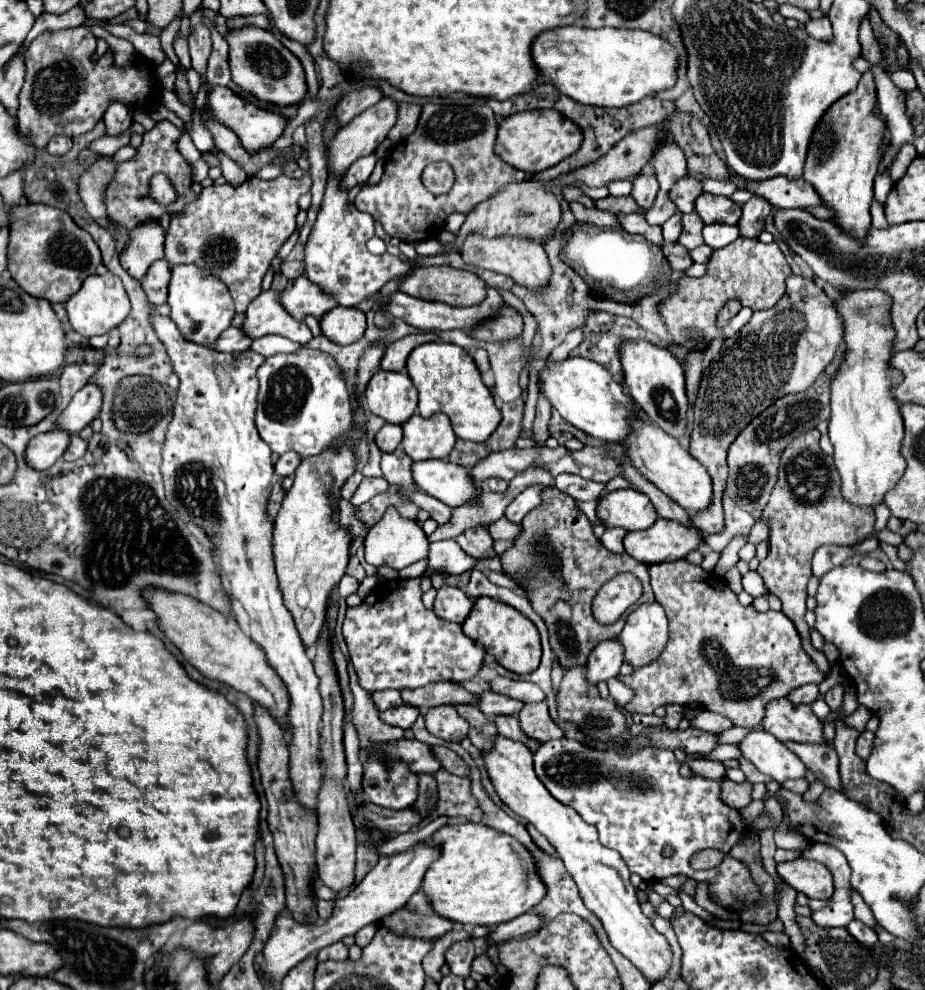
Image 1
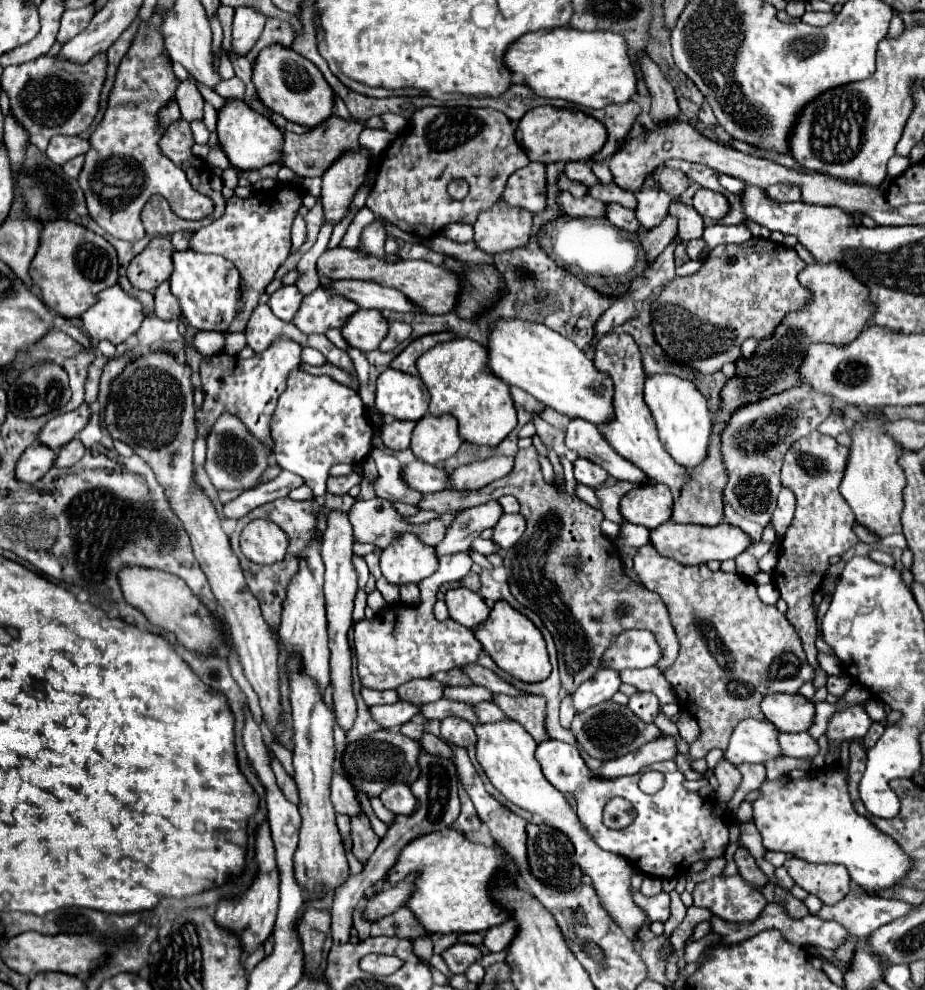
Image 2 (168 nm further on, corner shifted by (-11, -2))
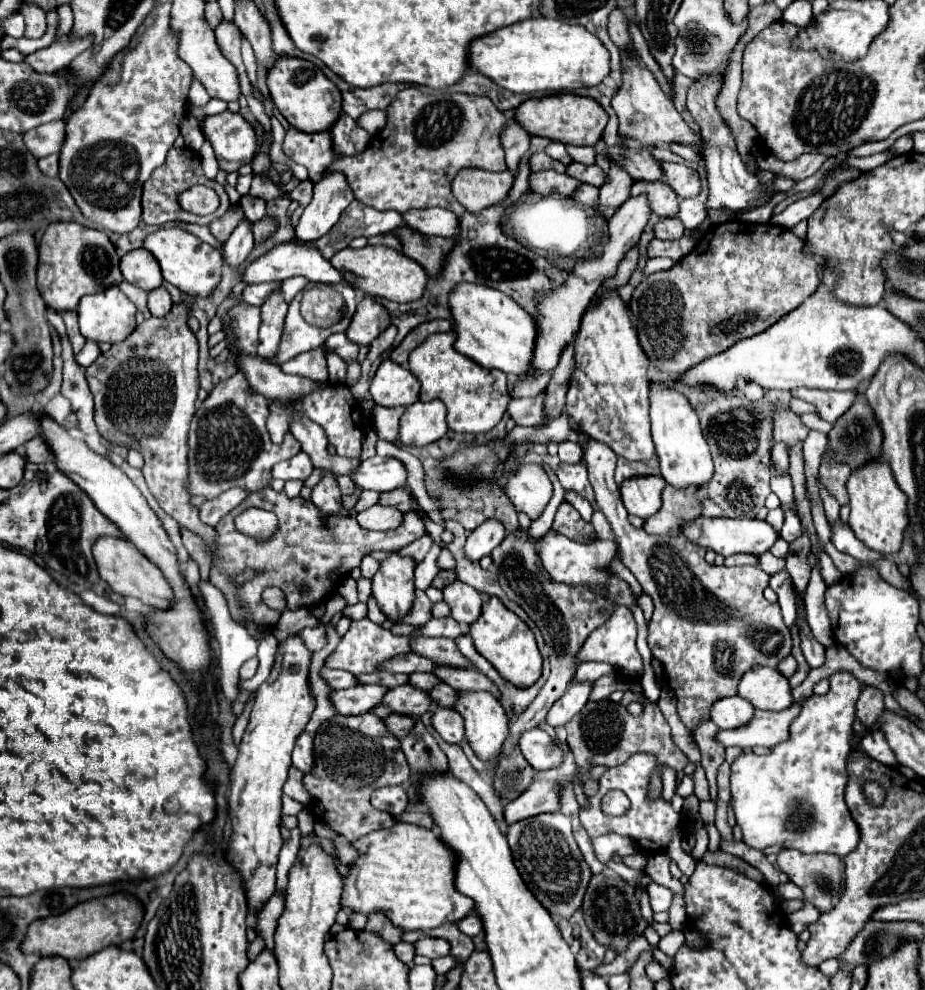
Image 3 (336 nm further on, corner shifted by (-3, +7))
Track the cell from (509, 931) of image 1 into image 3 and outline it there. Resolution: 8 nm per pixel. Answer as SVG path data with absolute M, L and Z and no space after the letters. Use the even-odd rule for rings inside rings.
M470 913L470 915L464 917L462 921L458 921L458 927L460 927L466 935L470 935L470 937L484 933L484 929L482 929L482 921L480 921L480 917L478 917L476 913Z

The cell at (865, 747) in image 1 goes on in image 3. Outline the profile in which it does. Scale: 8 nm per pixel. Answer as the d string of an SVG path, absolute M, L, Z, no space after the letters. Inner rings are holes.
M866 687L856 703L856 711L858 711L858 719L864 727L872 727L880 713L884 711L884 703L882 703L882 691L876 687Z

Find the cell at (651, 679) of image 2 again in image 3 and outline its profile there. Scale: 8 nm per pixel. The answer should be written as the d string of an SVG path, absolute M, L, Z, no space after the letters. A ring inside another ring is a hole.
M580 663L578 669L576 669L576 675L574 675L574 681L586 681L586 679L600 679L602 675L610 675L610 673L616 673L612 669L612 665L606 665L606 663Z

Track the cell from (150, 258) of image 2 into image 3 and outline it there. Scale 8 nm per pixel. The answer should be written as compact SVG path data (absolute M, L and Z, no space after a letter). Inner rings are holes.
M146 249L128 251L120 261L120 271L128 283L132 283L144 291L152 291L154 287L162 285L160 265L154 255L146 253Z

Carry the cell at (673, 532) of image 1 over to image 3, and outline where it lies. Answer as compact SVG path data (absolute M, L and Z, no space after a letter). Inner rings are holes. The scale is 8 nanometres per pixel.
M696 517L694 521L688 521L686 525L682 525L682 535L704 549L712 549L724 557L734 555L734 553L766 553L774 541L776 541L776 531L766 523L766 521L758 521L758 519L726 519L726 517L716 517L716 519L708 519L708 517Z

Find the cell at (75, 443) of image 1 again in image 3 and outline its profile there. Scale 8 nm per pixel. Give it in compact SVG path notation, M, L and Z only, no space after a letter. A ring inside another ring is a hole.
M34 437L32 441L28 441L24 445L24 455L28 455L28 461L32 463L44 463L54 459L50 457L50 449L46 449L46 441L42 441L42 437Z

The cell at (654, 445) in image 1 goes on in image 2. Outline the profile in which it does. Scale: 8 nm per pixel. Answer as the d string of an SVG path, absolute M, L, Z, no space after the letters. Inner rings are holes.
M604 334L594 348L594 368L602 374L608 374L612 384L614 384L614 420L606 422L602 426L602 434L606 438L606 442L626 460L630 460L634 466L638 466L640 470L644 470L646 476L650 476L652 480L666 484L672 492L682 490L682 486L686 484L688 472L682 470L682 466L678 466L674 462L674 458L670 458L664 448L662 442L658 438L658 430L654 426L652 414L644 402L644 382L646 382L646 374L644 374L644 366L642 366L642 354L640 348L636 344L636 340L630 334Z

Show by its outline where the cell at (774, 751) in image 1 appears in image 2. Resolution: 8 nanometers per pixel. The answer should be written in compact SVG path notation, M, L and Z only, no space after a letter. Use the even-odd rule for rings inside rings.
M744 718L736 724L726 750L726 758L730 758L732 764L766 762L776 756L782 754L778 750L776 728L768 720Z

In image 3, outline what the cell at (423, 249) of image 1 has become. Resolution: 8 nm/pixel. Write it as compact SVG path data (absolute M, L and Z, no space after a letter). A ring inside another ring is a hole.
M284 243L274 247L272 251L268 251L266 255L262 255L260 259L256 259L252 265L246 267L242 281L246 283L264 283L264 281L284 281L290 277L306 277L308 281L314 283L326 283L326 285L338 285L338 283L346 283L352 285L350 281L346 281L342 277L342 273L338 273L338 269L334 269L330 265L330 261L326 261L322 257L322 253L318 253L318 249L314 249L314 245L300 245L300 243Z

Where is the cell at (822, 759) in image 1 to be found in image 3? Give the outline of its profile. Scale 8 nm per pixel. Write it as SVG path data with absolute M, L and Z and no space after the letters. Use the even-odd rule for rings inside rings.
M802 697L800 701L796 701L790 709L784 711L756 711L754 719L740 727L740 729L732 729L732 731L720 731L718 733L718 741L724 747L774 747L782 741L786 741L788 731L790 731L790 721L794 721L794 717L798 717L802 705L806 703L808 697Z

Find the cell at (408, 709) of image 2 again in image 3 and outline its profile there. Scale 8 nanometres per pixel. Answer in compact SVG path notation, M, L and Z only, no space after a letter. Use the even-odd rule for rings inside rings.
M358 685L352 689L334 691L332 703L342 715L358 715L378 707L382 703L384 693L388 693L388 689L382 685Z

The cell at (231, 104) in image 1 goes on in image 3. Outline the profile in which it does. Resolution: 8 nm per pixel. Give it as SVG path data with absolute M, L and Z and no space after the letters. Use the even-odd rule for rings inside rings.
M226 109L206 117L204 133L214 147L222 171L238 171L242 165L252 163L258 149L258 137L254 127L240 113Z

